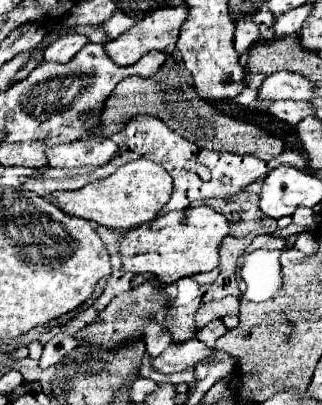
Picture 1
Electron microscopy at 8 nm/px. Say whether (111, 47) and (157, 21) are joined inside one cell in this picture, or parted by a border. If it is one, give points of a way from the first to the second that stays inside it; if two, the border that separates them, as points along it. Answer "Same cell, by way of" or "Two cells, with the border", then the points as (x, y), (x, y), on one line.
Same cell, by way of (133, 37), (149, 34)

